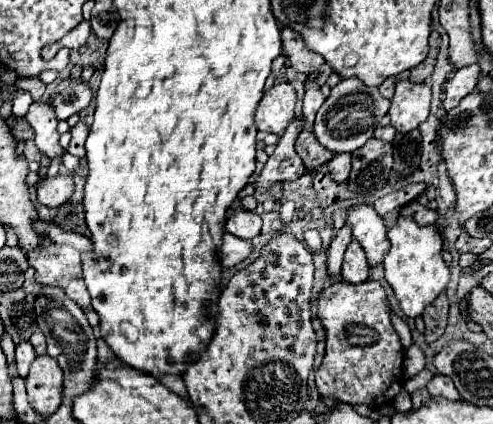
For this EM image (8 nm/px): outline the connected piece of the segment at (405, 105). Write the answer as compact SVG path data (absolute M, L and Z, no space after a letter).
M404 80L396 84L394 98L388 110L388 116L396 132L412 132L428 118L430 96L432 92L428 82L414 84Z

